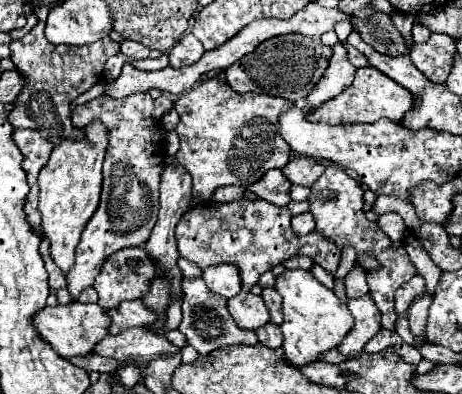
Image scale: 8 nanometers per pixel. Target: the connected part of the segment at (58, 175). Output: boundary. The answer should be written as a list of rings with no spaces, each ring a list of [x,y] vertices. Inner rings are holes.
[[[95,120],[83,128],[83,140],[69,142],[63,140],[53,148],[49,162],[41,168],[39,174],[39,210],[43,214],[43,232],[51,240],[51,256],[55,264],[69,272],[75,262],[75,248],[81,240],[81,232],[85,230],[89,218],[99,206],[101,194],[101,164],[107,150],[107,130]]]

